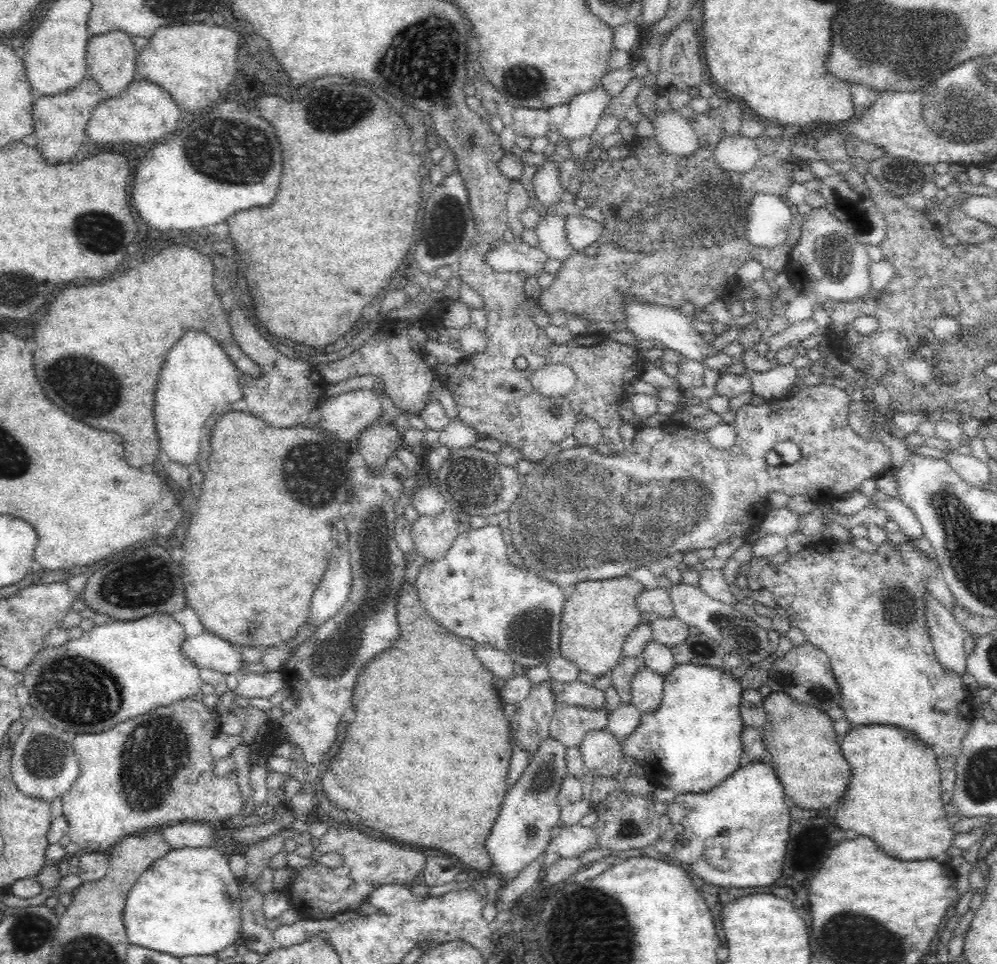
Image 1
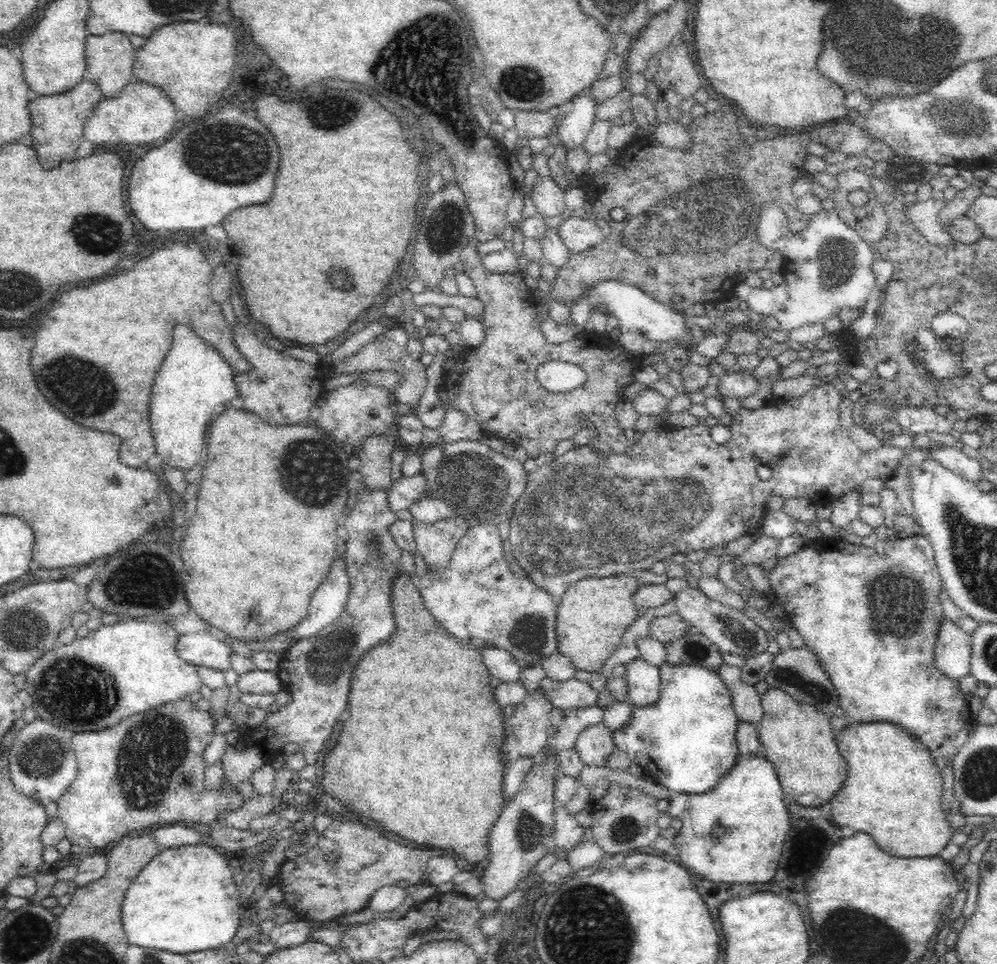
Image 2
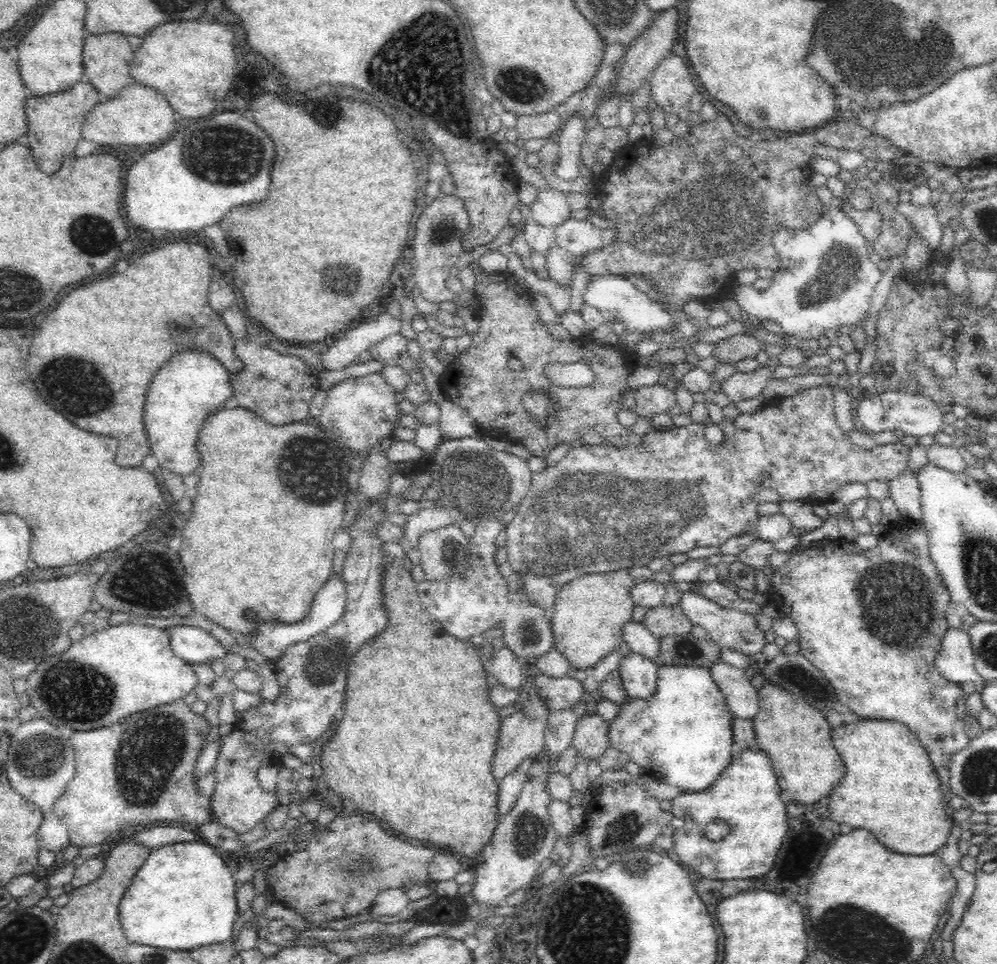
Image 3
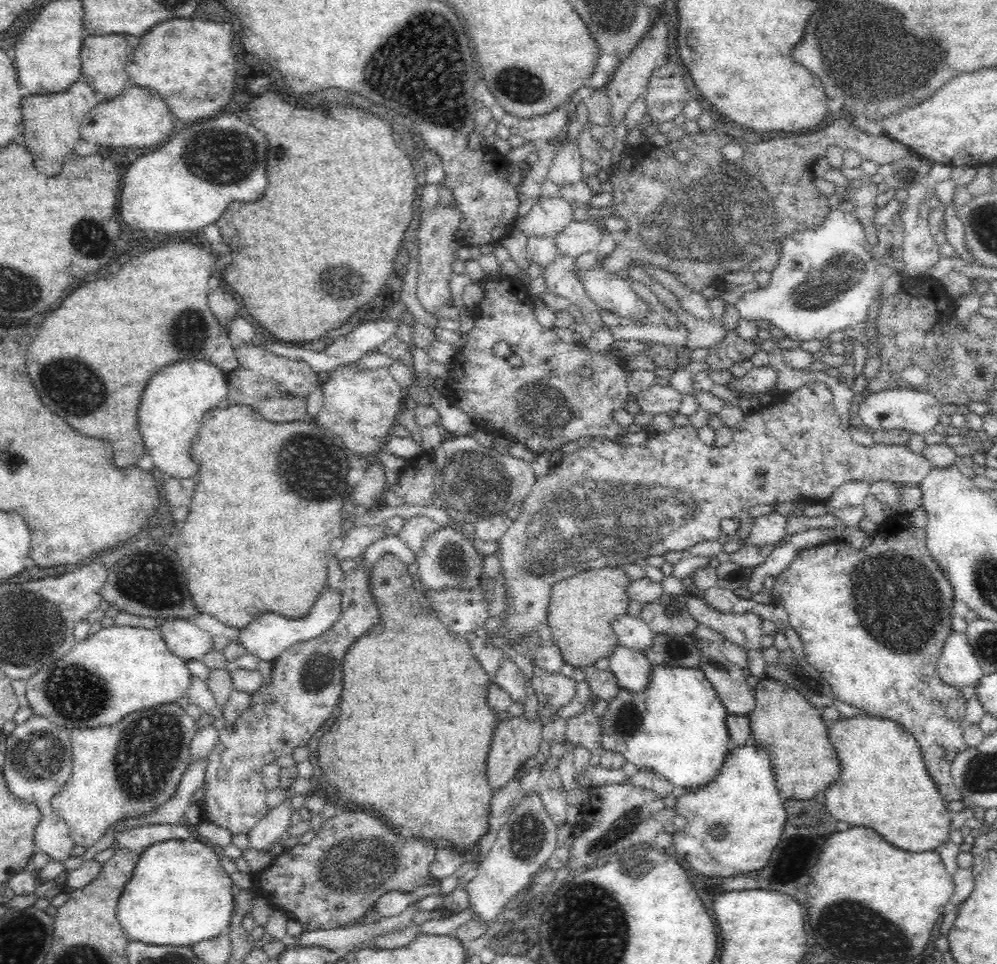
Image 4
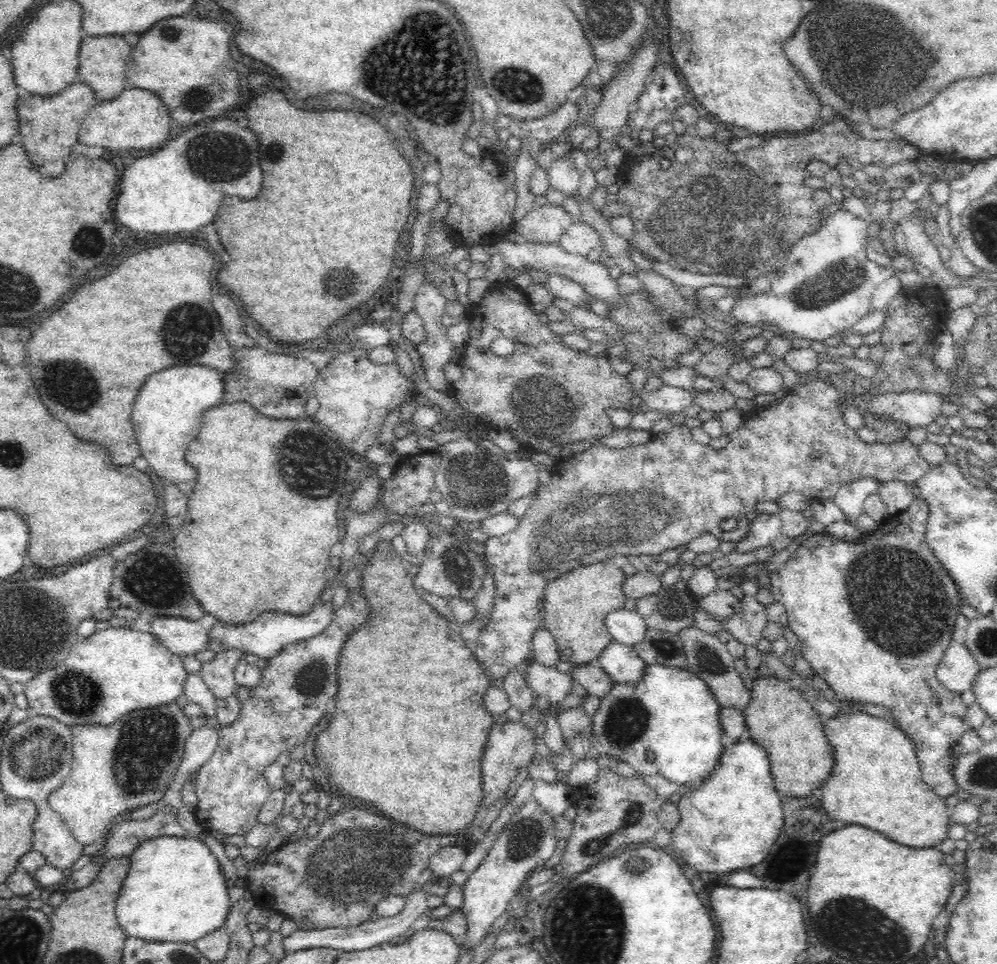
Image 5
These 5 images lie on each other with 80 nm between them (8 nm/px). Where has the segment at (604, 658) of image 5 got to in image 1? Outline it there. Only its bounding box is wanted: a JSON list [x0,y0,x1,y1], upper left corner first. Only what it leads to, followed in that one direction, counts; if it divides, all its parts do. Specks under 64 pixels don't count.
[631,666,663,712]

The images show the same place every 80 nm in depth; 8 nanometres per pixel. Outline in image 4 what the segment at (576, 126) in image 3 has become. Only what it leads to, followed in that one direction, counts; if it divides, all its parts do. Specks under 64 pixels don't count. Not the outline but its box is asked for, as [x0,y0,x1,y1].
[547,144,583,188]

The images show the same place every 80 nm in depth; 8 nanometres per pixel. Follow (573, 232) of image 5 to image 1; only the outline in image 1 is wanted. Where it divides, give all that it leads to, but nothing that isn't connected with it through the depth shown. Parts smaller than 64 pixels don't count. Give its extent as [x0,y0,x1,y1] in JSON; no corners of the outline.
[564,211,603,252]

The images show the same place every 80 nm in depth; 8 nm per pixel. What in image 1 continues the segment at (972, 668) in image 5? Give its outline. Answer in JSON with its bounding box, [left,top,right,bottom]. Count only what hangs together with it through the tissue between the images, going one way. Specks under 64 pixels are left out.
[925,593,968,675]

